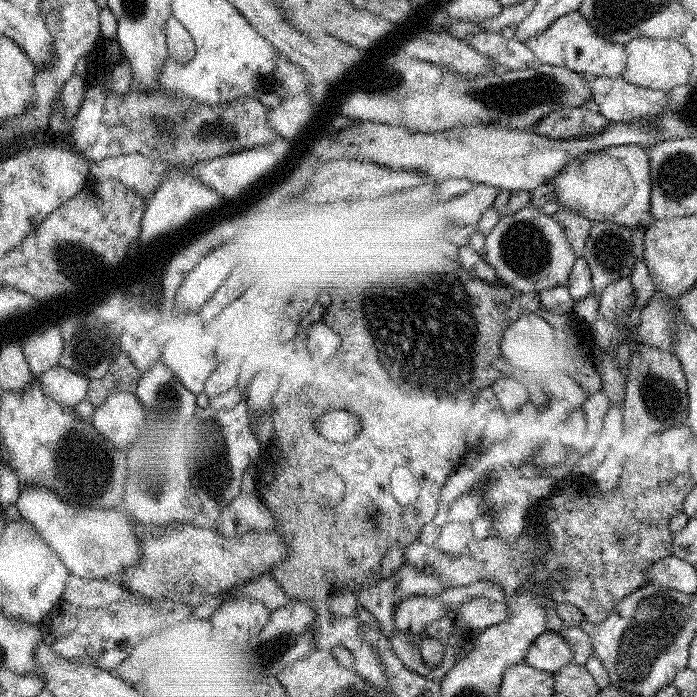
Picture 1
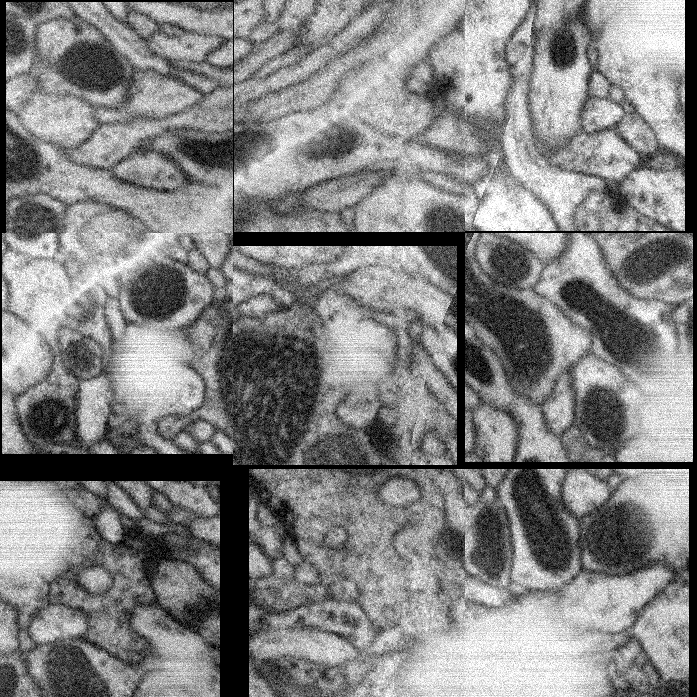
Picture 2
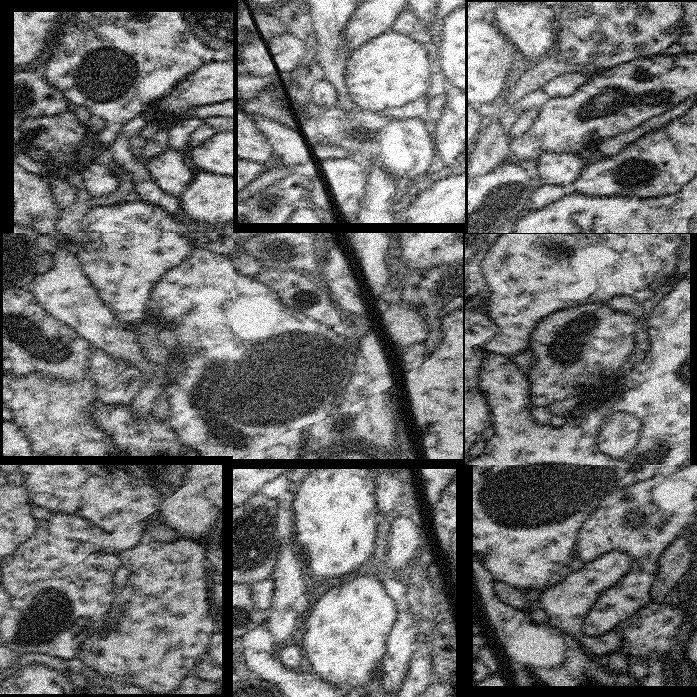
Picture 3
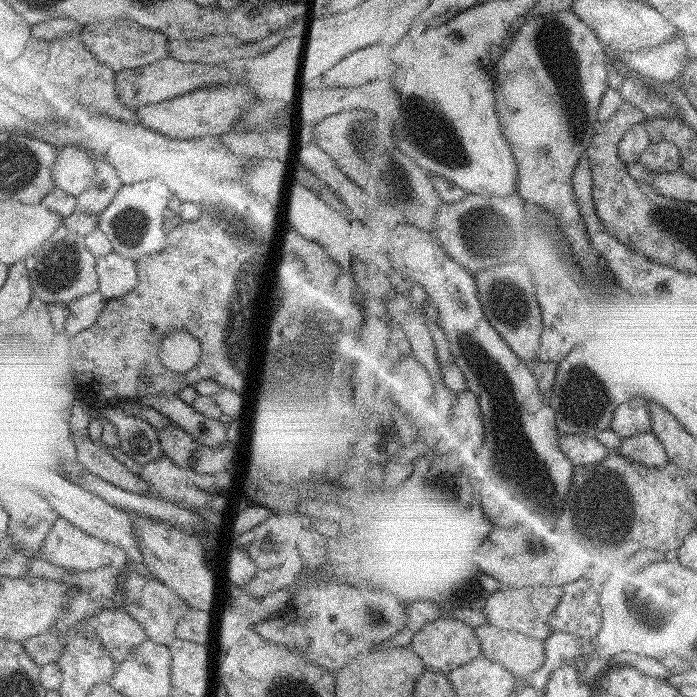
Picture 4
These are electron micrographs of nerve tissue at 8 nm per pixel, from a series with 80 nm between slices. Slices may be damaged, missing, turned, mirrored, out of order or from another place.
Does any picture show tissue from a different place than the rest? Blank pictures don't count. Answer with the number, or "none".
3

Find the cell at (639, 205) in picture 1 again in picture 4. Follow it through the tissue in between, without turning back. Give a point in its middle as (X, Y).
(71, 169)

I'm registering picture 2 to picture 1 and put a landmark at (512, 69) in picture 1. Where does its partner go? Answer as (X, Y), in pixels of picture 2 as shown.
(202, 127)

